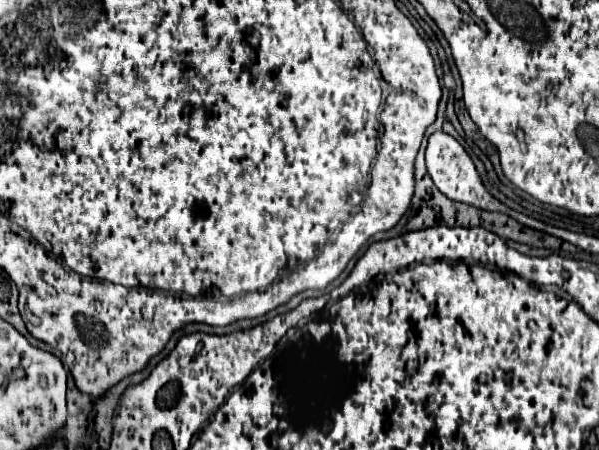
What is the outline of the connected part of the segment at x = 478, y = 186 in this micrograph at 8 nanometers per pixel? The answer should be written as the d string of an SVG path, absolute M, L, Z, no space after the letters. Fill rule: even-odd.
M435 131L431 137L429 137L429 143L427 143L427 151L425 151L425 159L427 159L427 171L435 183L435 187L447 195L449 199L455 199L455 201L461 201L461 203L467 203L467 205L473 205L473 207L479 207L479 209L485 209L485 211L501 211L505 215L511 215L513 219L517 219L519 223L527 225L527 217L509 209L507 205L503 205L501 201L497 201L483 185L471 157L467 155L467 151L461 147L461 143L447 135L445 131Z

